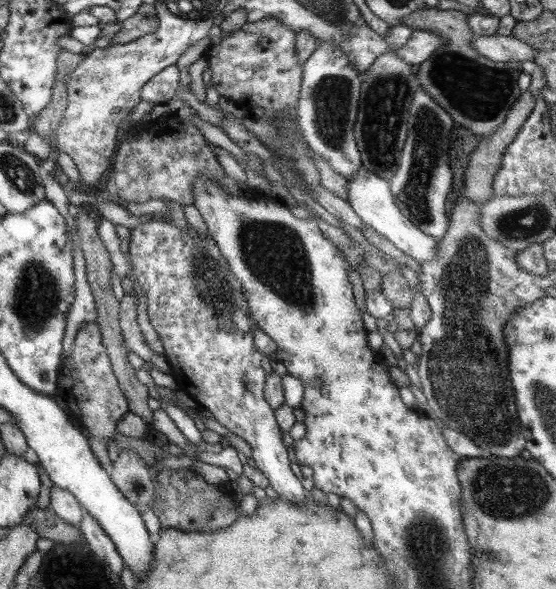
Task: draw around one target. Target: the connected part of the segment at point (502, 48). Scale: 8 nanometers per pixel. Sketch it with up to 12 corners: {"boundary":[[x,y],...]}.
{"boundary":[[474,34],[474,49],[495,62],[531,60],[536,49],[516,37]]}

